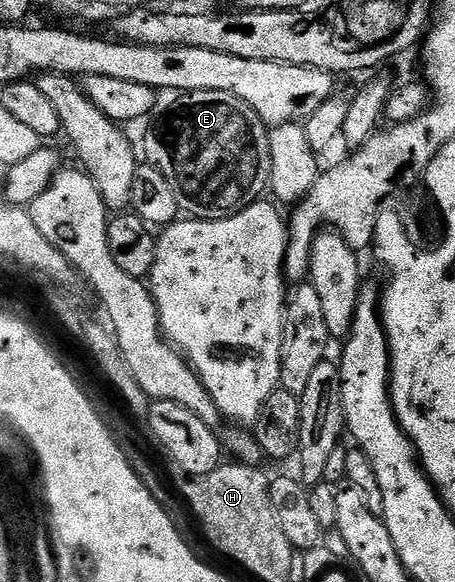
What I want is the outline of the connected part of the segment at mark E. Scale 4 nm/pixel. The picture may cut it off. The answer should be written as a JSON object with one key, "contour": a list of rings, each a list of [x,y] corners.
{"contour":[[[196,91],[181,94],[174,100],[178,101],[172,102],[162,114],[159,112],[149,122],[145,160],[155,165],[164,179],[168,179],[168,187],[172,187],[176,194],[179,210],[190,219],[219,221],[253,205],[267,192],[270,173],[274,169],[270,154],[270,129],[260,115],[256,115],[244,99],[228,91]]]}

